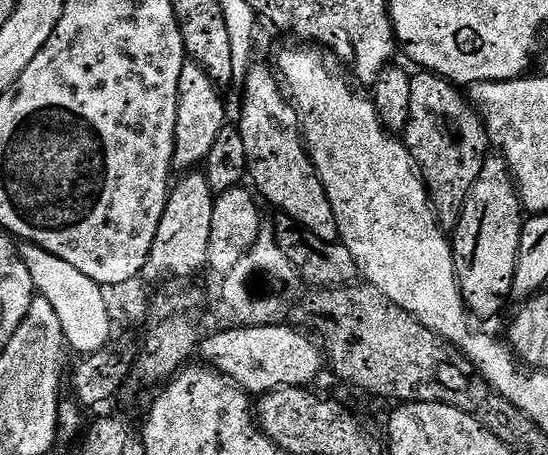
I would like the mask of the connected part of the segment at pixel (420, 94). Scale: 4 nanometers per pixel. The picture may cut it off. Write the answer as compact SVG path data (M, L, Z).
M418 70L410 77L412 82L412 110L404 133L404 143L422 177L438 223L443 229L453 230L458 225L464 202L480 178L482 161L492 145L486 133L486 123L477 108L470 103L459 85L434 72Z

